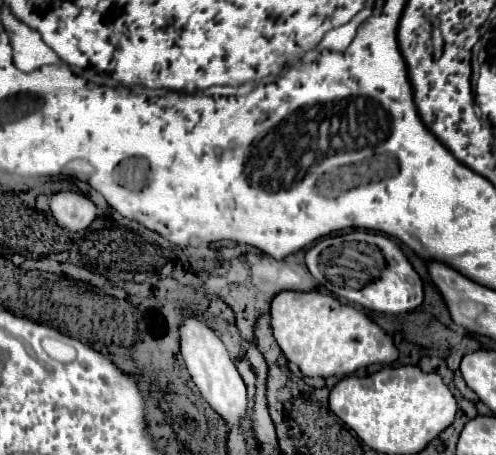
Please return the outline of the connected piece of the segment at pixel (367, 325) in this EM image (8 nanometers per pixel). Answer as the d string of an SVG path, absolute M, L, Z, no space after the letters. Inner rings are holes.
M280 292L272 300L270 328L284 356L292 364L296 364L304 376L322 376L322 378L348 376L358 368L364 368L370 364L392 364L398 358L398 350L392 338L378 324L374 324L364 312L348 304L340 304L334 296L326 296L318 292Z

